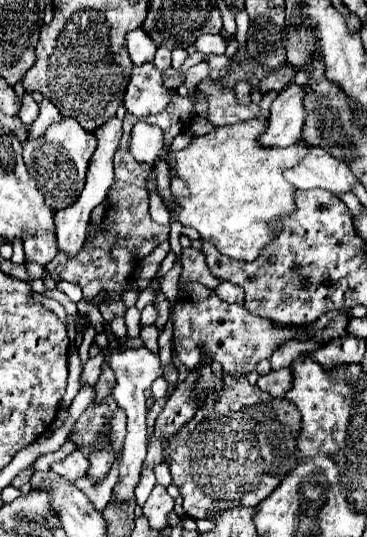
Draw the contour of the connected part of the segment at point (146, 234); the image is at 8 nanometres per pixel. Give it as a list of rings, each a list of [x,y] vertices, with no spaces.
[[[126,114],[124,118],[124,136],[122,142],[114,154],[114,184],[108,190],[106,196],[106,212],[100,224],[90,222],[88,224],[88,236],[86,244],[76,256],[68,256],[66,252],[58,250],[58,254],[46,264],[48,272],[60,274],[62,280],[74,282],[82,286],[82,300],[92,302],[100,290],[106,292],[124,292],[128,280],[132,280],[135,260],[146,258],[160,242],[168,240],[168,226],[156,224],[150,214],[148,214],[148,188],[146,188],[146,178],[148,172],[138,170],[138,162],[130,154],[130,130],[136,124],[136,116]]]

